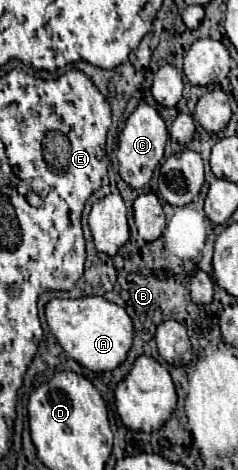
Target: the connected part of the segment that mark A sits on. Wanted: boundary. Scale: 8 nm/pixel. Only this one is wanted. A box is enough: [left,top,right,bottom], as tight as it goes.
[44,296,134,370]

